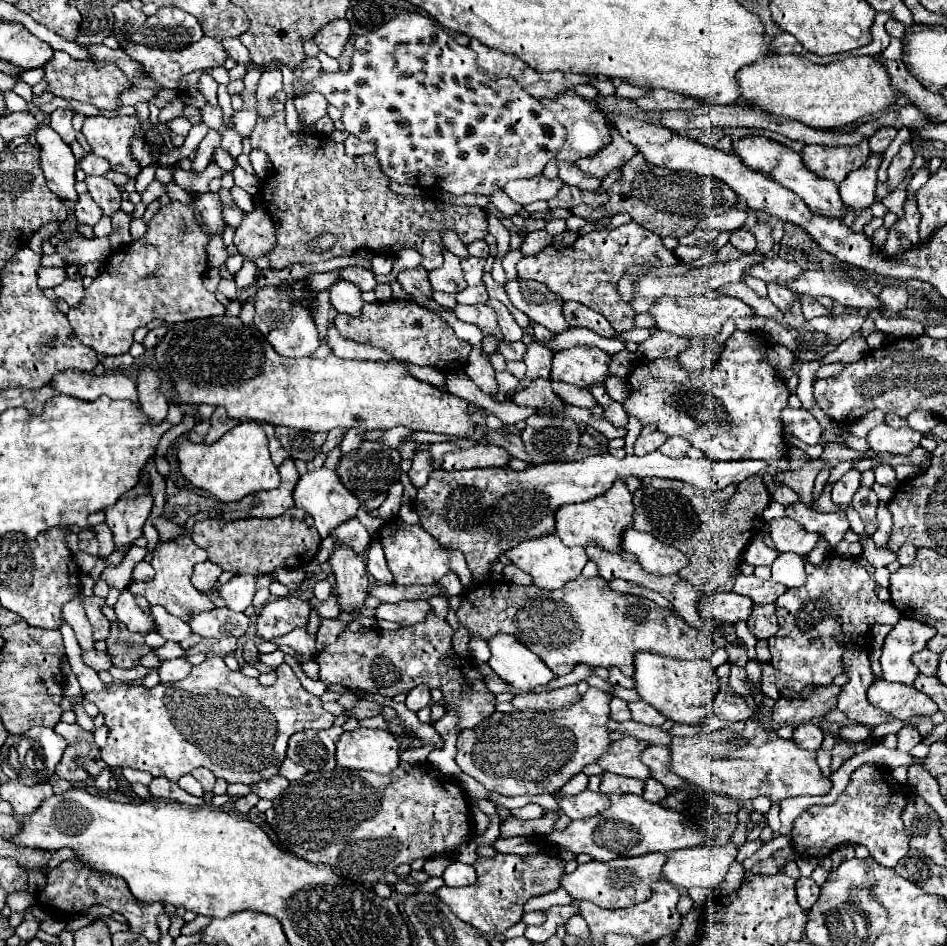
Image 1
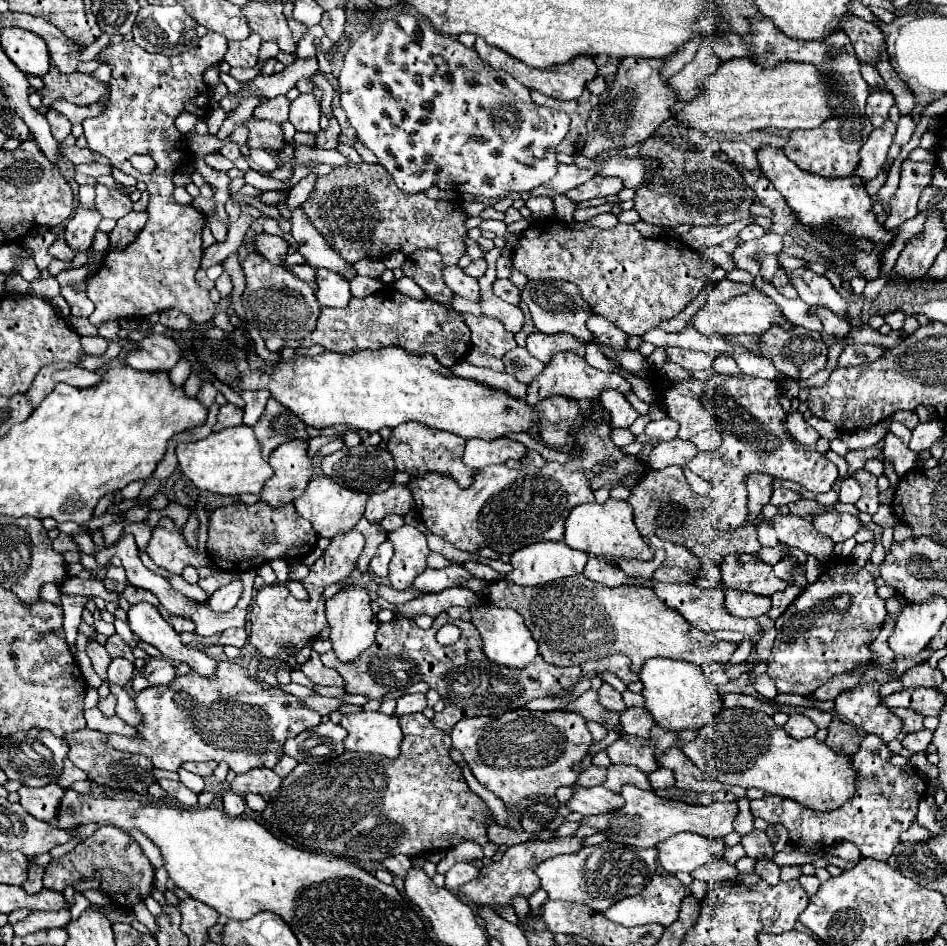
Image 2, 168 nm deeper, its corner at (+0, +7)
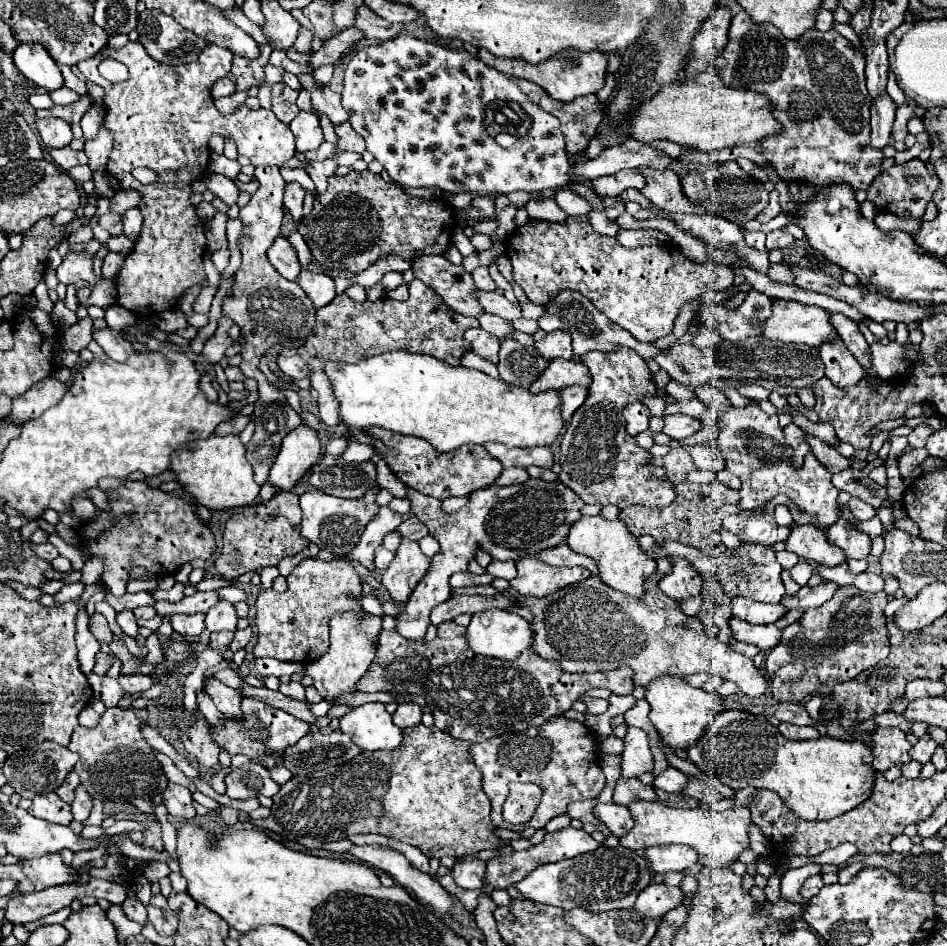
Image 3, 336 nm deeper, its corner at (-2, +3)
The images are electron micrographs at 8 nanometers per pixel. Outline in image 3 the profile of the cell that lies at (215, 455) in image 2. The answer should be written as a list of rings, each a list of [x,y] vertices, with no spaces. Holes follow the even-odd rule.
[[[209,436],[195,440],[193,450],[177,450],[171,456],[171,470],[181,488],[193,496],[193,502],[207,510],[231,510],[249,506],[259,496],[259,486],[253,480],[253,468],[245,458],[245,446],[239,436]]]

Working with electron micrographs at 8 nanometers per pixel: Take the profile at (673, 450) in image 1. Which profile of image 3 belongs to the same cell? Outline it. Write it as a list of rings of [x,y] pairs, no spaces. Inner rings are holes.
[[[683,448],[671,450],[671,452],[663,458],[663,464],[665,464],[667,478],[669,478],[673,484],[687,482],[687,474],[693,472],[693,470],[697,470],[697,466],[693,464],[691,456],[689,456]]]

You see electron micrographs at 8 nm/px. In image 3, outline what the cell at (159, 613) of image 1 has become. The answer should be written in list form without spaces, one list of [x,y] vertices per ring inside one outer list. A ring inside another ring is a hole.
[[[197,612],[197,614],[173,614],[171,616],[171,626],[175,632],[183,634],[183,636],[199,636],[205,626],[203,626],[205,614]]]

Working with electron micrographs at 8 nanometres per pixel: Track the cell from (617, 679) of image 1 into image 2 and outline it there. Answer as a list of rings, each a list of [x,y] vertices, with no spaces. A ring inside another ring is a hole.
[[[439,614],[429,630],[421,630],[413,620],[393,618],[387,624],[379,624],[379,630],[375,634],[375,642],[353,662],[341,662],[333,650],[321,654],[321,662],[327,668],[333,668],[341,674],[345,680],[345,692],[349,694],[363,694],[367,698],[383,698],[385,694],[393,694],[399,688],[407,688],[417,680],[427,682],[433,690],[441,694],[445,700],[445,710],[441,714],[435,714],[433,726],[441,732],[451,732],[453,726],[461,718],[471,716],[499,716],[507,710],[523,708],[527,700],[541,698],[541,696],[553,696],[561,688],[569,688],[577,684],[583,676],[589,672],[601,672],[609,670],[617,674],[625,684],[633,684],[639,680],[635,672],[629,670],[629,660],[623,654],[611,654],[599,660],[591,660],[579,666],[551,666],[541,656],[537,656],[527,668],[513,670],[503,668],[497,664],[491,664],[487,656],[483,656],[481,650],[481,638],[477,628],[471,622],[455,620],[447,614]],[[445,624],[455,624],[461,628],[461,638],[451,646],[441,646],[435,640],[437,630]]]

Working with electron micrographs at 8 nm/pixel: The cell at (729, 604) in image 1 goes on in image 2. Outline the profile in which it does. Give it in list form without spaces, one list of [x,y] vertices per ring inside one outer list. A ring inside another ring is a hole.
[[[725,588],[725,610],[739,618],[757,618],[771,608],[771,598]]]

